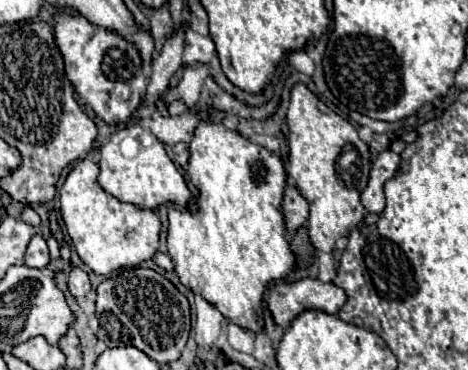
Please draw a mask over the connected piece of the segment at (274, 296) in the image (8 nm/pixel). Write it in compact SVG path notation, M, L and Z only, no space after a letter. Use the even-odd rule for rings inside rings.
M303 278L297 282L273 284L267 292L267 306L275 322L283 328L305 310L321 310L327 314L337 314L347 302L347 294L335 284L323 284L313 278Z

